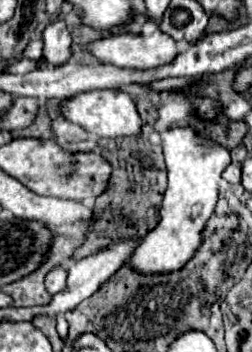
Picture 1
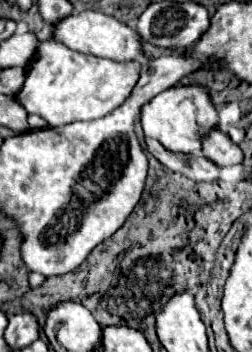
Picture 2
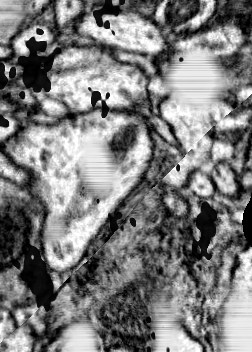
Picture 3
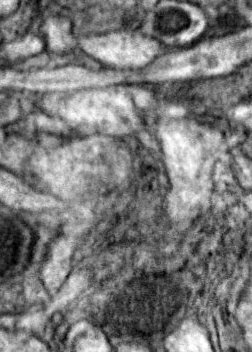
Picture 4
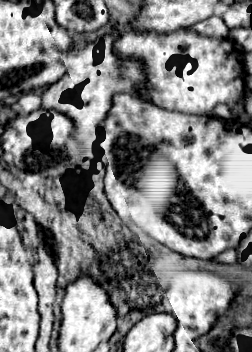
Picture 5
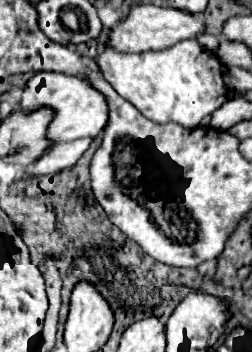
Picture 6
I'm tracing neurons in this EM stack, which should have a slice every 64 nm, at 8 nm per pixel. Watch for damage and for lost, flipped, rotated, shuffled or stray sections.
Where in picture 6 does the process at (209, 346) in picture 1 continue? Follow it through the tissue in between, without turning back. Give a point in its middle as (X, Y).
(91, 323)

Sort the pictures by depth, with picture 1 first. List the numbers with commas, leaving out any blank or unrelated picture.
1, 4, 3, 2, 6, 5

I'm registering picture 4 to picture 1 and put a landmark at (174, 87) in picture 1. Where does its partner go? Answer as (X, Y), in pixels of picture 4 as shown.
(170, 89)

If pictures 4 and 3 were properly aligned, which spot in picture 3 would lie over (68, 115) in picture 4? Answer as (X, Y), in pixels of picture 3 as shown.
(81, 99)

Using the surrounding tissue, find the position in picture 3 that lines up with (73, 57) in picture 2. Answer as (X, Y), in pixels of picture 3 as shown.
(83, 44)

